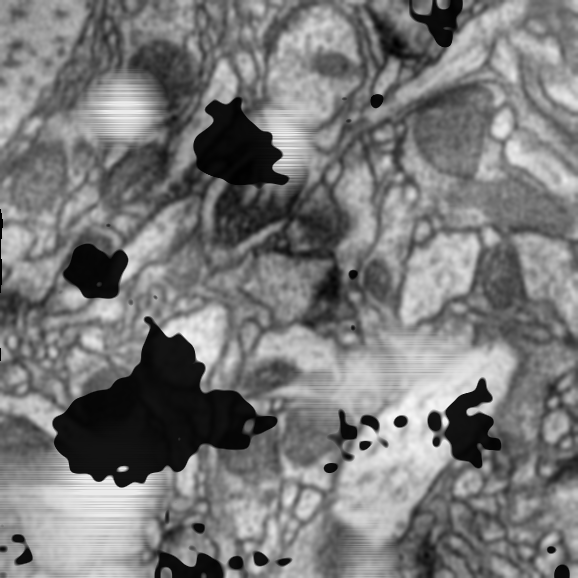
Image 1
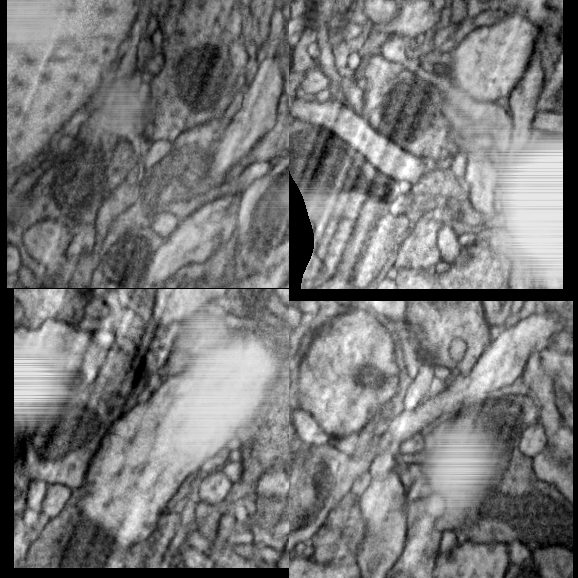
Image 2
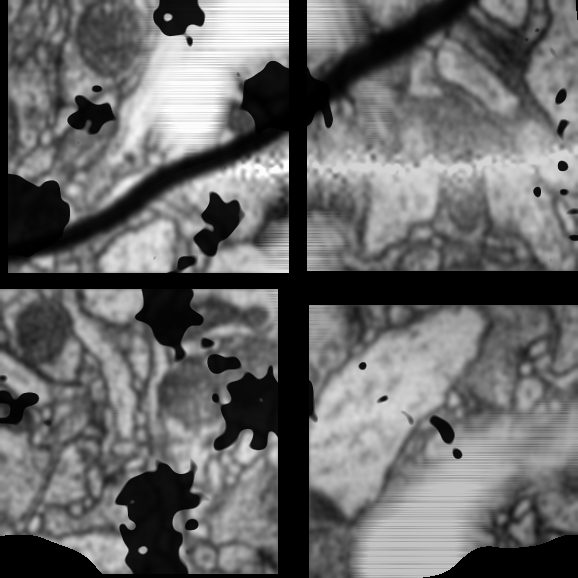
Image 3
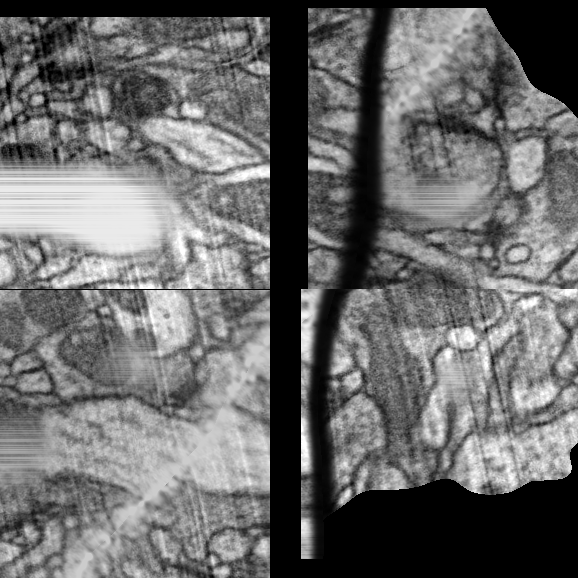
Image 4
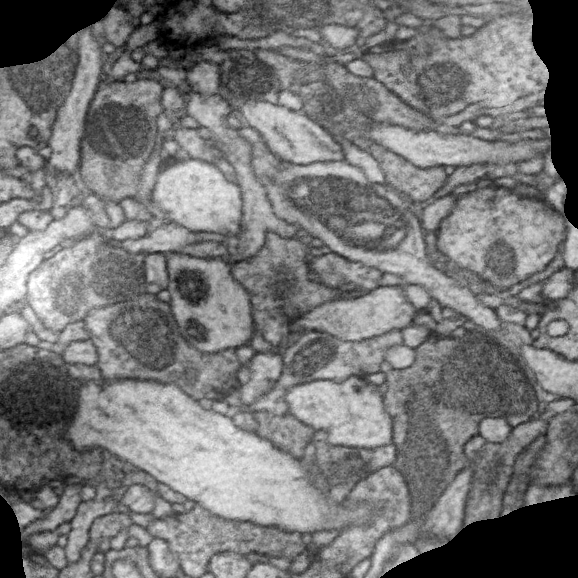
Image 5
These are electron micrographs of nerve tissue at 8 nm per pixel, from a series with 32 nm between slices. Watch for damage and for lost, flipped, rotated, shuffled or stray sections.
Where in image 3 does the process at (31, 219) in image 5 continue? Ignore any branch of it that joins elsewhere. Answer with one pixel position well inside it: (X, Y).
(125, 450)

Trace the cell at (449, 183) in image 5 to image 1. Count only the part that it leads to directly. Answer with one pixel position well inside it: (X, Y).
(243, 59)

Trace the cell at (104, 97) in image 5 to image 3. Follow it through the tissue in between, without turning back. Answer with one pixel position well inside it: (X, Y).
(38, 330)

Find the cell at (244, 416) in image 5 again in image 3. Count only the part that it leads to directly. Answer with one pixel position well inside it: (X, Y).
(400, 314)

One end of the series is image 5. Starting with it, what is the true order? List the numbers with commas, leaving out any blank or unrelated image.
5, 4, 2, 1, 3

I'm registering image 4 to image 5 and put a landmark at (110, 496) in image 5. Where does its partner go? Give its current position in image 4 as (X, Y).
(95, 520)

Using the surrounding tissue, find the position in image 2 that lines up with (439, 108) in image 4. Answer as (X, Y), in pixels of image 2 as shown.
(301, 336)

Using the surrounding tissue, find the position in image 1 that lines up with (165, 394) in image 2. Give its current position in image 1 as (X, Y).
(414, 393)

